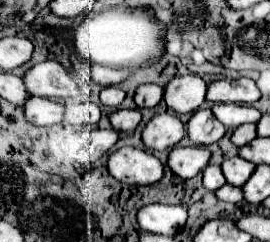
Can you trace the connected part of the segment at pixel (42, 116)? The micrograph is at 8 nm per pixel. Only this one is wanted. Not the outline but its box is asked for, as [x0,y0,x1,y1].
[23,97,65,125]

